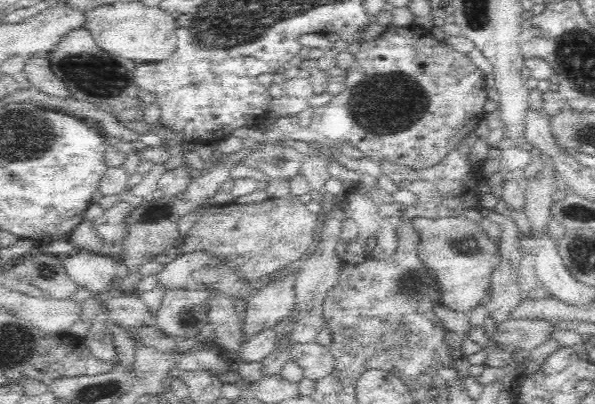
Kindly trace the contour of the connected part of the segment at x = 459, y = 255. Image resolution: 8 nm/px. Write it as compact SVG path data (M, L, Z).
M467 216L417 219L416 226L423 238L419 255L439 278L441 304L451 310L468 313L480 305L487 294L491 273L501 262L499 241L491 240L491 235L483 232L484 225L484 221L469 220Z

